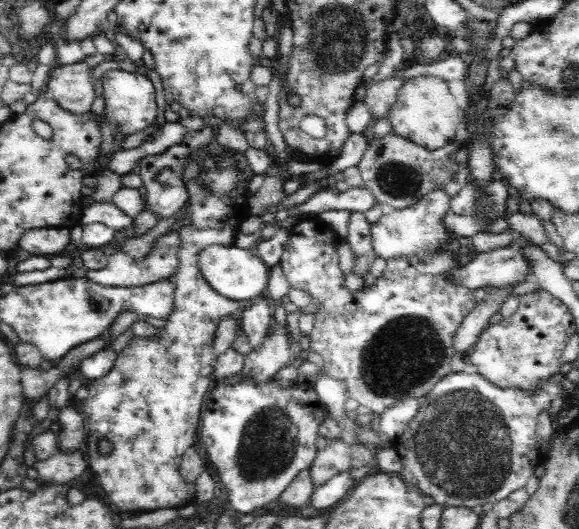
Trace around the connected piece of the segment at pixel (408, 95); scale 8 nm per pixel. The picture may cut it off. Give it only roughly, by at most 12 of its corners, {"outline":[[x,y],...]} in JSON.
{"outline":[[438,76],[408,78],[387,120],[428,151],[454,141],[463,111]]}

